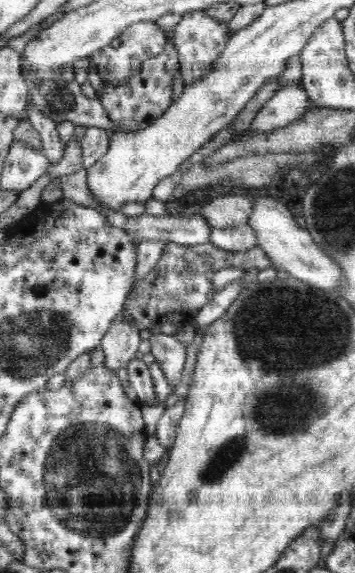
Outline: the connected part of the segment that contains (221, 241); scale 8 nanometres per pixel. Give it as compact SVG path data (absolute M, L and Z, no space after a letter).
M243 224L233 228L213 228L209 242L224 251L245 253L257 247L257 236L253 228Z

